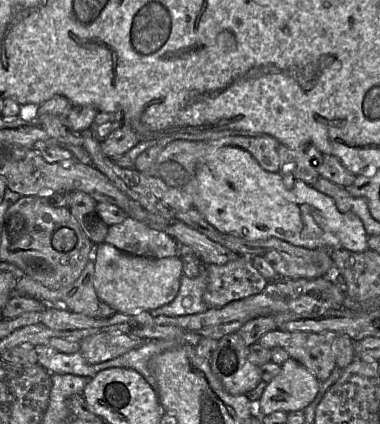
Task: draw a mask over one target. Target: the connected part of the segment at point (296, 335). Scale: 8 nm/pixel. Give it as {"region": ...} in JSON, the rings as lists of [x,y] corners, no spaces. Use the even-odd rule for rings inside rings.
{"region":[[[273,330],[264,334],[260,338],[259,344],[270,350],[275,347],[285,349],[291,358],[306,367],[319,380],[319,382],[323,382],[331,375],[337,366],[333,353],[333,342],[337,335],[338,334],[334,332],[315,333]]]}

